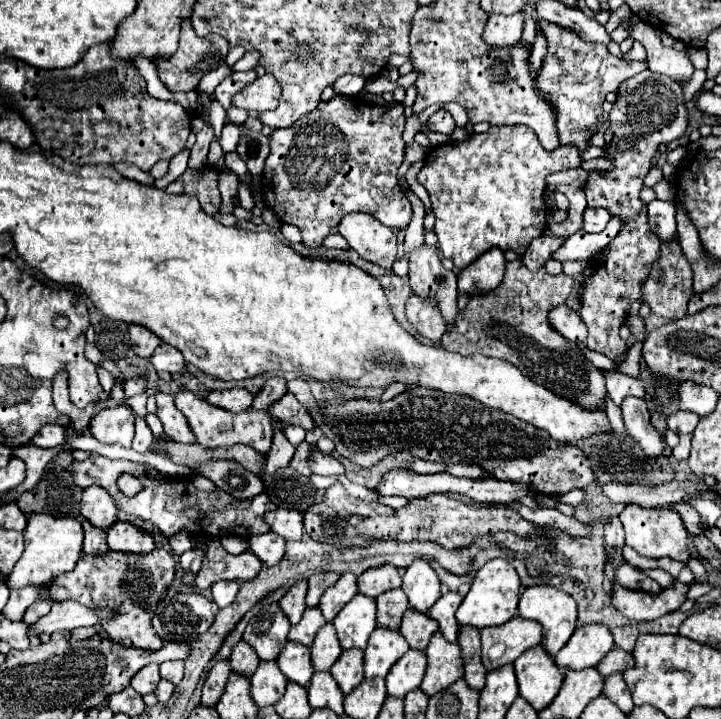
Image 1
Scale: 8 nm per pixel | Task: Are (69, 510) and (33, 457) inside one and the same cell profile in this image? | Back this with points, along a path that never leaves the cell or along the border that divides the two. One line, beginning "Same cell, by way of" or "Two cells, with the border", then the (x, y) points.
Two cells, with the border (16, 501), (21, 494), (35, 488), (41, 481), (47, 464), (52, 461)

